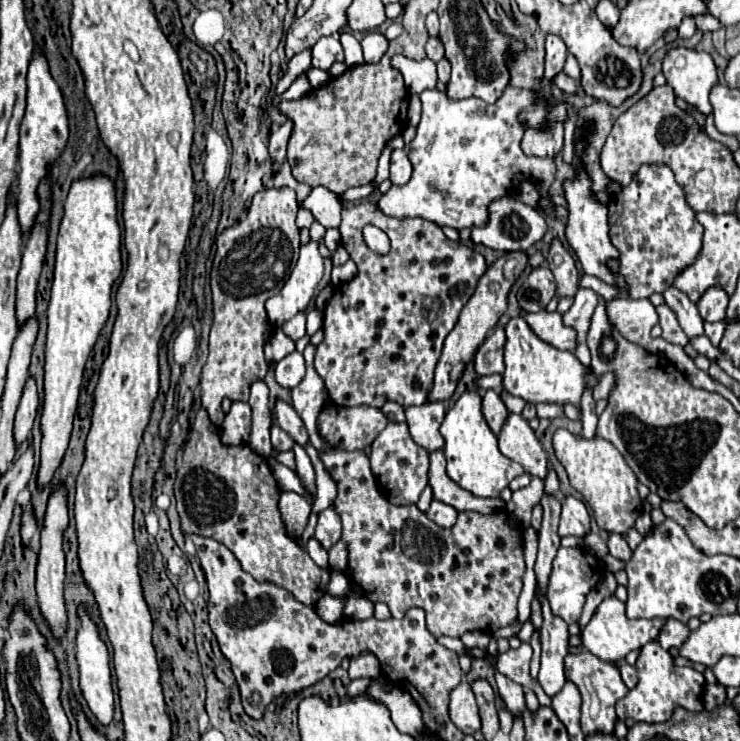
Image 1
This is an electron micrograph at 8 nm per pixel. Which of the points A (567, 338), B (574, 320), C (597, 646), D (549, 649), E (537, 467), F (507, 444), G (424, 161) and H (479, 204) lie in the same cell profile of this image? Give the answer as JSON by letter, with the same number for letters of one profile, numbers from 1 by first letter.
{"A":1,"B":2,"C":3,"D":4,"E":5,"F":5,"G":6,"H":6}

